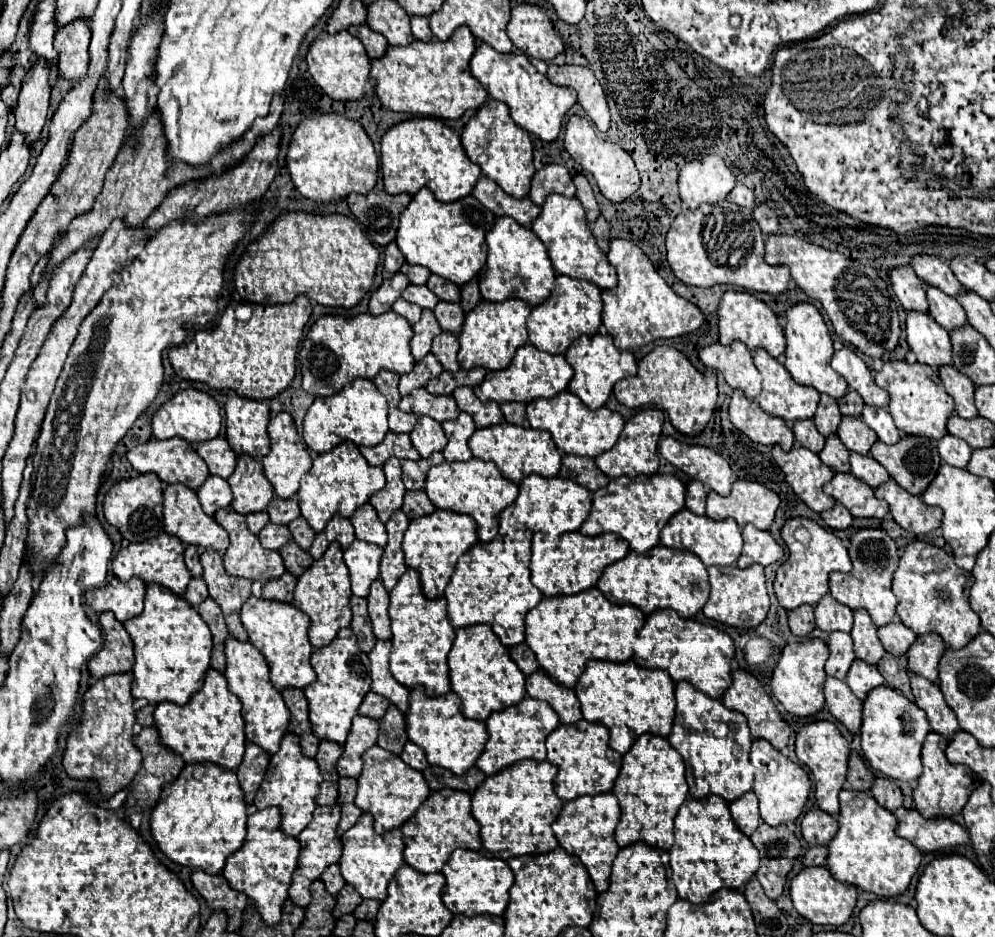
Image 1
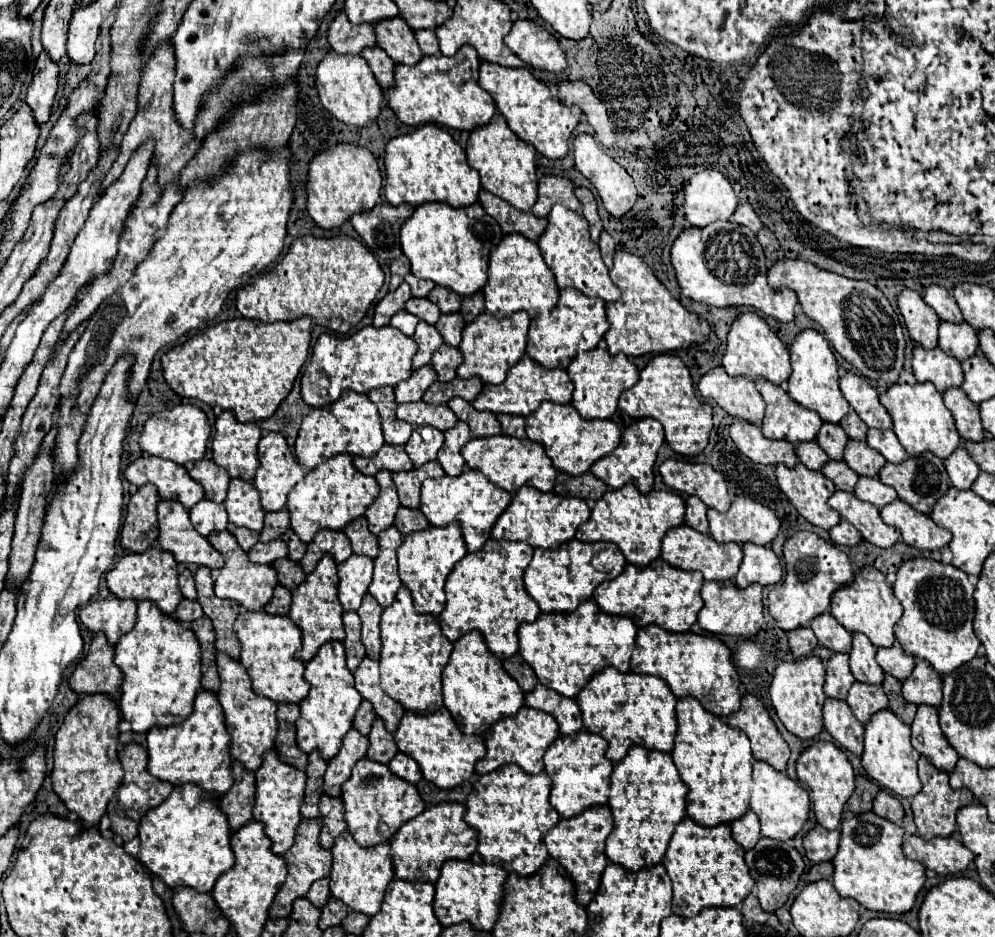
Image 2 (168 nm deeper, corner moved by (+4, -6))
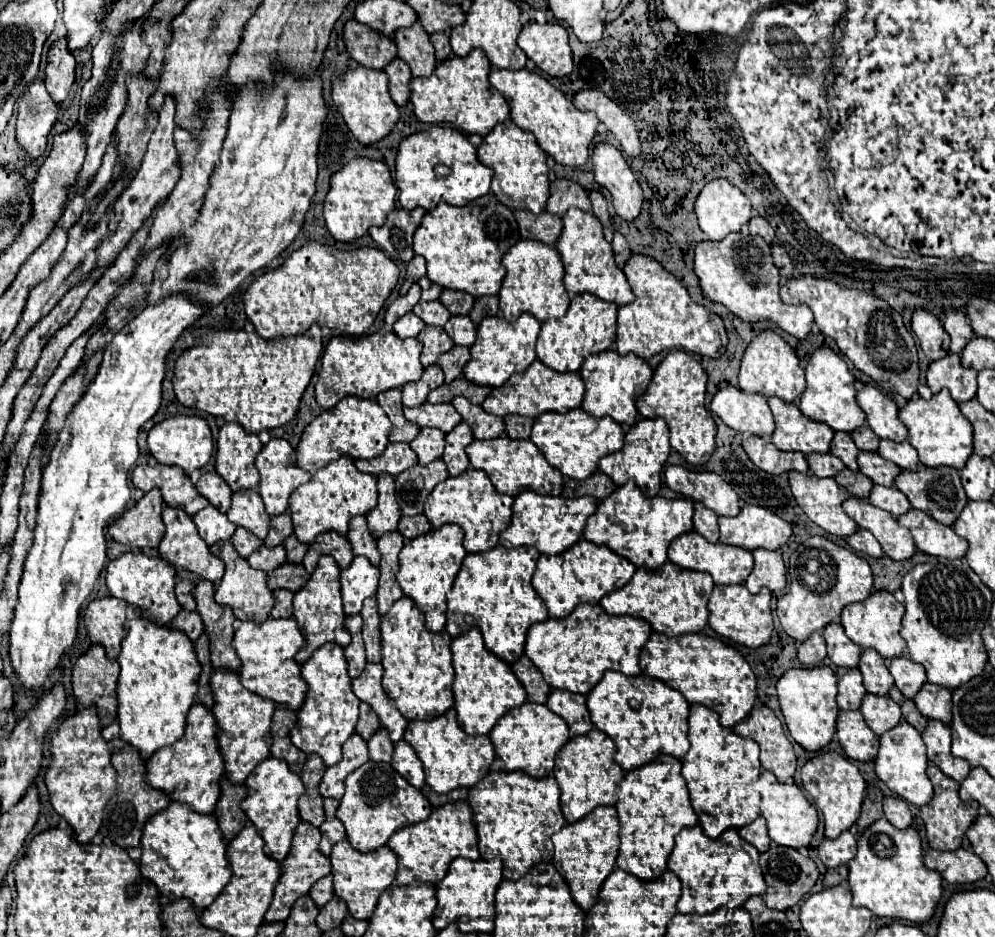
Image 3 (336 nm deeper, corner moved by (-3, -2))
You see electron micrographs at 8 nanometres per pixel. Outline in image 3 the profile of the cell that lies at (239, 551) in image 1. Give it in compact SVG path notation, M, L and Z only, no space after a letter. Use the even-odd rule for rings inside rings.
M218 541L216 545L210 547L210 551L214 555L222 557L226 563L226 573L220 579L220 583L216 585L214 599L220 605L232 607L234 615L242 621L264 621L264 619L268 619L272 605L274 605L274 593L268 589L268 573L250 567L248 561L236 553L236 549L230 545L230 541Z

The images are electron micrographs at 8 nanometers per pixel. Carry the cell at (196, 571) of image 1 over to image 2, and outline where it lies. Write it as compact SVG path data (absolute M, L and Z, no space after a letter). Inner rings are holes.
M183 569L181 571L181 575L179 575L179 589L181 589L181 593L183 593L183 597L185 599L195 599L195 581L193 581L193 575L191 575L191 571L189 569Z

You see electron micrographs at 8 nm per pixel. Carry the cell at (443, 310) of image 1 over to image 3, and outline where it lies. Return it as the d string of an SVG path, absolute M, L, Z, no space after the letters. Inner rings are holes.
M452 315L444 325L444 329L456 345L470 347L476 339L476 325L470 321L468 315Z

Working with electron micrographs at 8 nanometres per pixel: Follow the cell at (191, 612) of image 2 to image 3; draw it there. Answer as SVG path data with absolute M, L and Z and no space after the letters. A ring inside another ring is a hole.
M182 609L182 611L176 615L176 619L172 621L170 627L184 631L192 641L196 641L196 639L200 637L200 633L204 631L204 621L200 619L200 615L198 615L196 611L186 611L186 609Z

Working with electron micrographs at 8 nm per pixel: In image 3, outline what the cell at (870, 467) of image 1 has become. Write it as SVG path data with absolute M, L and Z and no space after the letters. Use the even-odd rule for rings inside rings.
M874 485L870 491L868 501L888 513L892 513L894 517L900 517L902 513L906 513L910 509L910 501L908 497L898 491L896 487L884 487L884 485Z

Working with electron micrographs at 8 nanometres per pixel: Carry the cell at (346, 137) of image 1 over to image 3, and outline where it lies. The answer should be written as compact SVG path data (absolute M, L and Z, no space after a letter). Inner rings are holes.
M352 159L340 171L330 177L330 191L324 201L326 227L338 241L354 241L362 237L370 225L382 225L386 215L394 209L396 189L392 183L390 169L382 161L374 159Z

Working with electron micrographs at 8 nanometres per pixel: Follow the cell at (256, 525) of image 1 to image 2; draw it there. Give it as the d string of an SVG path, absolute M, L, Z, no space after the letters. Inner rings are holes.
M229 527L229 531L237 539L237 543L239 543L239 547L243 551L249 551L259 541L259 533L257 531L249 531L245 527Z

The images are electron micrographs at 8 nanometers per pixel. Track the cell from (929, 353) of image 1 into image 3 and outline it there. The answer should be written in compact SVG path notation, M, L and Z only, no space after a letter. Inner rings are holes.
M948 353L946 357L930 363L926 381L932 393L948 389L952 399L956 403L962 403L976 395L976 375L976 369L966 369L960 365L960 357L956 353Z

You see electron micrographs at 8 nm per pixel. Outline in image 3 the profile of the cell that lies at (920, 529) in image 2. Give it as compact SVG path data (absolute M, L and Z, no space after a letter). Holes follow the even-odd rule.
M910 509L898 517L898 523L904 529L908 529L908 533L912 533L914 545L916 545L914 554L920 551L936 557L958 559L958 557L964 557L968 549L968 543L962 537L958 537L952 531L952 527L938 523L924 511Z

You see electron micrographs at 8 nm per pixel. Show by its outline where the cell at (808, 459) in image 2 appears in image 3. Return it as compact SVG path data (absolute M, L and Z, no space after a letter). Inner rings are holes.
M808 453L806 459L810 471L818 477L834 477L840 469L844 469L844 463L832 453Z

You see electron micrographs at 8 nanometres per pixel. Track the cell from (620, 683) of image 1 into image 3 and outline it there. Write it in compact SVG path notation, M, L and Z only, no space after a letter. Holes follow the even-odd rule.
M608 671L600 679L600 683L586 695L586 705L590 709L592 723L600 731L608 733L608 737L612 737L612 741L616 743L616 763L624 771L634 769L636 765L642 765L644 761L652 761L660 753L668 753L672 757L682 759L684 753L690 747L688 737L686 737L686 733L688 733L688 707L690 705L684 699L684 695L680 695L676 689L664 685L664 681L658 681L658 679L652 679L652 677L644 677L644 675L628 677L624 673Z

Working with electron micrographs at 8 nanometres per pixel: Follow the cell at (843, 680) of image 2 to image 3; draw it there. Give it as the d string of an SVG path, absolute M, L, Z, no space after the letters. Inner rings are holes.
M846 669L838 679L838 707L840 709L858 709L866 689L858 669Z

